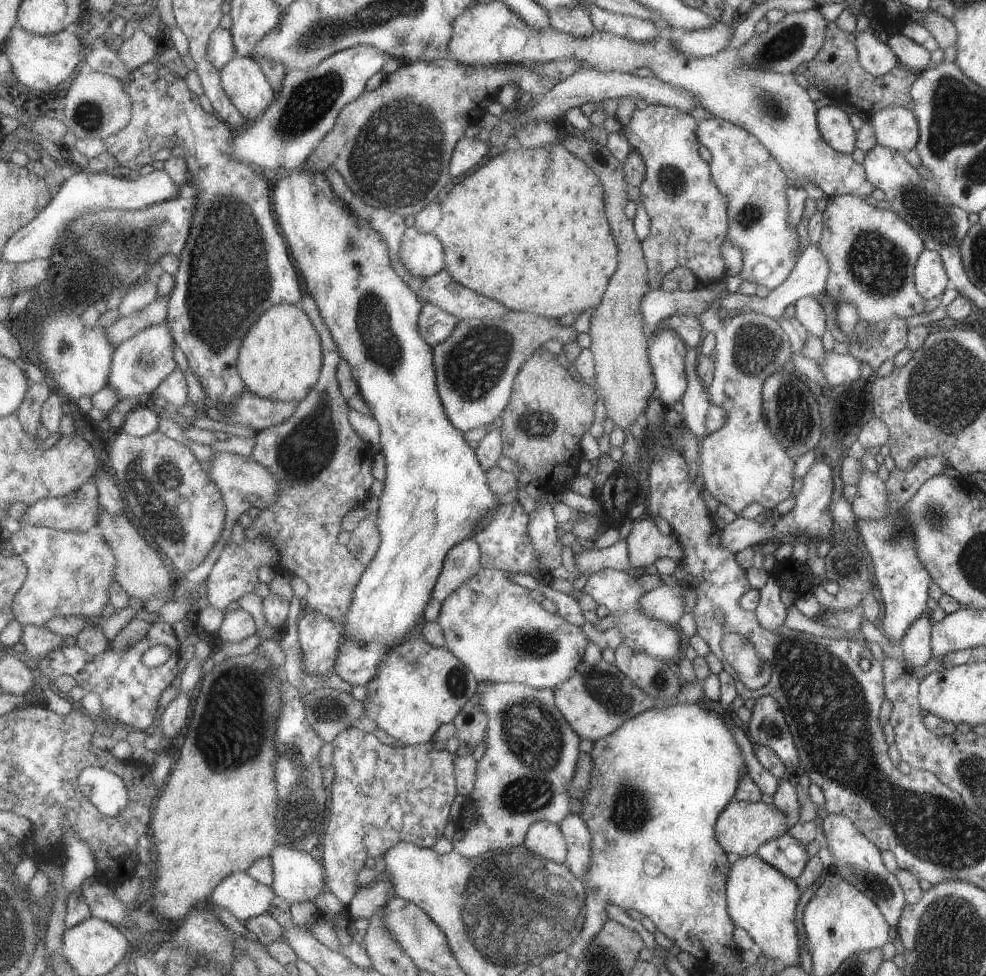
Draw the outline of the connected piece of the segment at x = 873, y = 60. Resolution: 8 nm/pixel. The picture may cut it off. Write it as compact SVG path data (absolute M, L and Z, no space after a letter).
M871 26L862 32L855 32L856 48L859 56L859 63L872 76L884 76L898 64L896 53L888 46L888 43L882 42Z

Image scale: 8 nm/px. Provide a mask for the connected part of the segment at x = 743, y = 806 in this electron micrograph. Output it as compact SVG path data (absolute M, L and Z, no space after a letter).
M734 797L726 805L726 808L719 814L718 820L714 825L714 840L730 854L734 852L738 856L756 855L756 851L763 844L773 838L782 836L788 832L788 824L782 810L778 810L774 804L760 802L748 802L736 800Z

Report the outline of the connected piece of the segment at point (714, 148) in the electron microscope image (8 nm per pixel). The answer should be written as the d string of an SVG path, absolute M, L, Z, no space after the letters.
M718 117L697 121L697 136L702 145L711 152L712 162L709 164L712 180L718 186L718 190L727 198L728 207L728 240L740 248L742 252L742 270L734 276L727 276L727 290L729 293L737 293L738 287L744 280L755 282L758 286L766 286L770 290L780 286L790 276L794 264L800 255L800 248L804 244L798 240L796 229L788 222L788 205L786 190L788 180L784 170L780 168L778 161L770 154L770 151L745 128L730 124L730 122Z

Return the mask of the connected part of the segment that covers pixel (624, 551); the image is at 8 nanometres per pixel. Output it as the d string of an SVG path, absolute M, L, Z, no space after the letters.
M625 536L605 549L597 549L595 546L592 549L584 548L584 552L577 555L576 564L581 574L589 576L604 569L634 569L628 560L628 543Z

